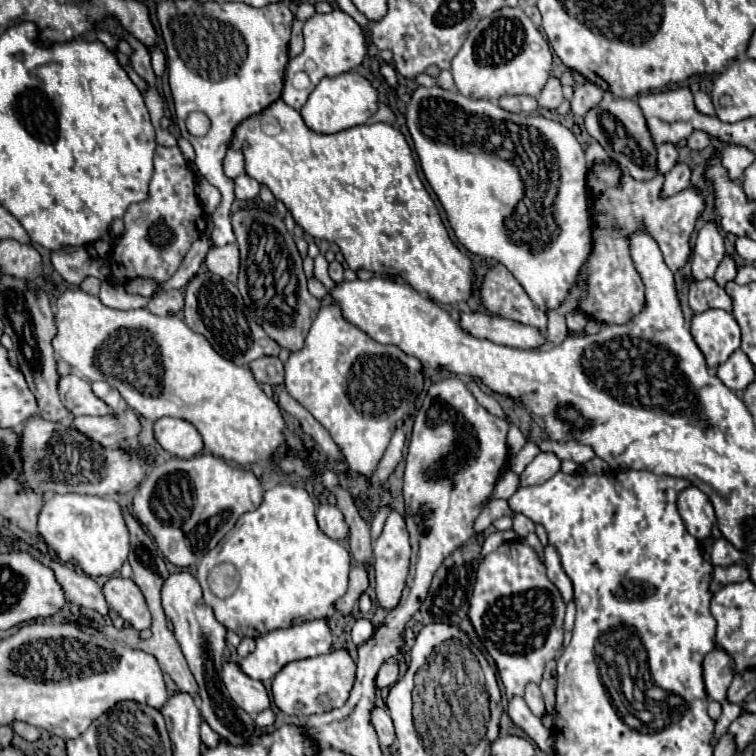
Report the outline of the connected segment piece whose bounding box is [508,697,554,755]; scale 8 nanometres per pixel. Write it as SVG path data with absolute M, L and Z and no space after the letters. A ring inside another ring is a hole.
M512 697L508 703L508 715L514 721L516 727L520 727L546 755L554 755L554 739L550 729L546 729L540 721L540 717L536 717L526 701L522 697Z

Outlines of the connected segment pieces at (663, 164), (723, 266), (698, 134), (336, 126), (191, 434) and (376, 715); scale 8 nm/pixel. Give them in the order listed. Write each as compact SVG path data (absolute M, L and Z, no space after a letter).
M666 143L658 145L658 169L660 173L668 173L678 159L678 147L676 143Z
M724 255L724 259L720 261L720 265L716 269L716 281L718 281L718 285L724 285L724 283L732 281L734 277L736 277L734 259L732 259L732 255Z
M694 131L690 137L688 137L688 147L690 149L704 149L712 143L712 137L706 133L706 131Z
M342 73L338 77L326 77L322 79L314 91L310 93L306 105L300 109L302 119L306 125L316 133L338 133L342 129L350 129L354 125L364 125L368 117L372 117L378 109L378 91L358 73Z
M162 417L154 423L154 437L170 455L190 459L204 449L202 437L196 427L184 419Z
M374 707L370 713L370 721L372 721L374 731L378 735L380 747L390 747L394 743L396 735L394 735L394 723L392 723L392 717L388 715L388 711Z

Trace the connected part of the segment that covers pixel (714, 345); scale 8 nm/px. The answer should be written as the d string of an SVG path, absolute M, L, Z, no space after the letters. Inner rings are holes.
M708 309L694 315L690 331L710 369L722 365L740 347L740 327L724 309Z

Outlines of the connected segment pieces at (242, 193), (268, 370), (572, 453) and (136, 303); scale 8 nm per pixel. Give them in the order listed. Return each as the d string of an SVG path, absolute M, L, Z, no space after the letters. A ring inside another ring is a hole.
M240 173L236 177L236 197L238 199L254 199L258 195L258 191L260 191L260 185L250 175Z
M262 357L262 359L256 359L248 365L248 369L252 371L254 379L264 385L264 383L270 383L272 387L282 383L284 381L284 369L282 369L282 361L278 357Z
M546 439L546 441L540 443L540 449L546 451L546 453L554 453L560 459L572 459L578 465L590 461L596 455L590 445L584 445L584 443L576 441L576 439L568 439L568 441Z
M104 281L98 299L114 309L138 309L146 307L152 297L142 297L142 295L128 295L122 285L116 285L112 281Z

